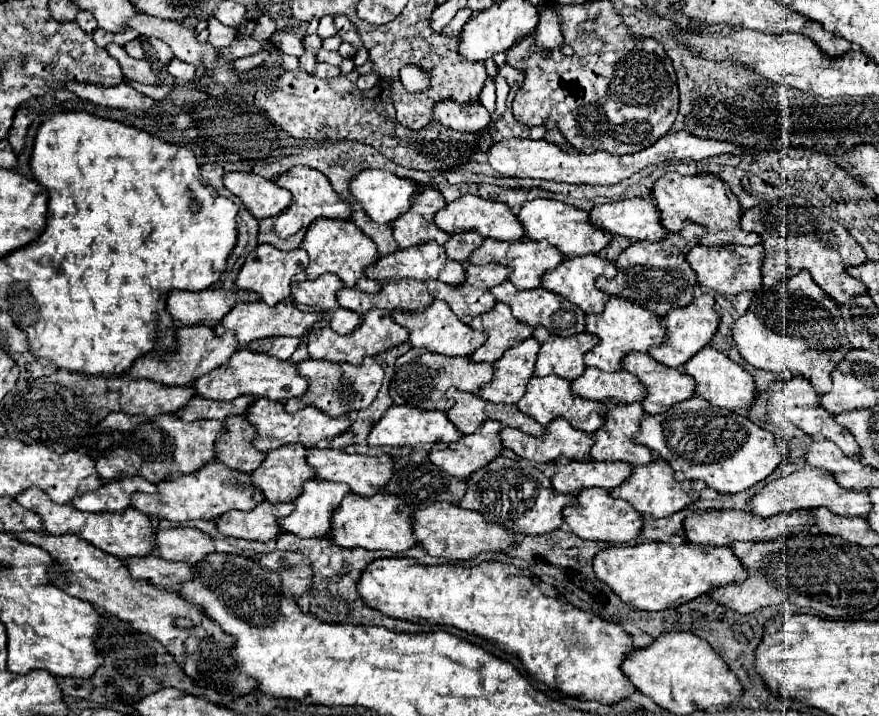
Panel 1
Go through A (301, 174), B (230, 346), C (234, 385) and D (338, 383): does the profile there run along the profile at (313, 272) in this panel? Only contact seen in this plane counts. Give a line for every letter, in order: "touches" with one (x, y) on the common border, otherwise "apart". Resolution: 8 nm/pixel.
A: touches (317, 219)
B: apart
C: apart
D: apart

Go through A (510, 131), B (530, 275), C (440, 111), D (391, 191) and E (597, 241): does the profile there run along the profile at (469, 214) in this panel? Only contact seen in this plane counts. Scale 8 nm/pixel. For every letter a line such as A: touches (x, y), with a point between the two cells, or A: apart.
A: apart
B: touches (504, 240)
C: apart
D: apart
E: touches (521, 225)

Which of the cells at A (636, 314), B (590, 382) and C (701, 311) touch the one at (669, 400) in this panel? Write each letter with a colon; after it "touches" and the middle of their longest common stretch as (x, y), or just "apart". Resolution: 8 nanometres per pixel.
A: touches (630, 353)
B: touches (639, 381)
C: touches (663, 363)

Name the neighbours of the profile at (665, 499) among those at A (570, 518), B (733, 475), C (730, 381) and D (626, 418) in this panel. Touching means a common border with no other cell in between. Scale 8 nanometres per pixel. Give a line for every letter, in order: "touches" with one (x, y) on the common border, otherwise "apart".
A: touches (627, 502)
B: touches (674, 475)
C: apart
D: touches (645, 464)

